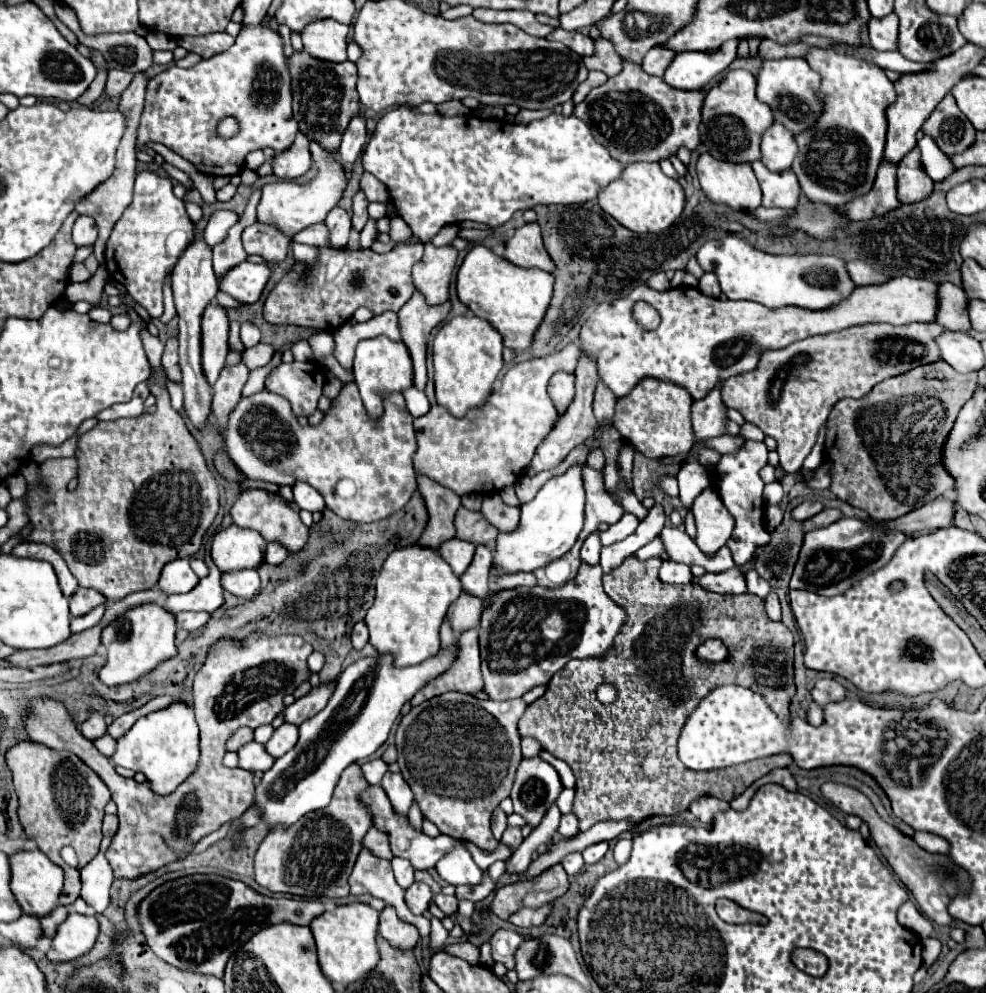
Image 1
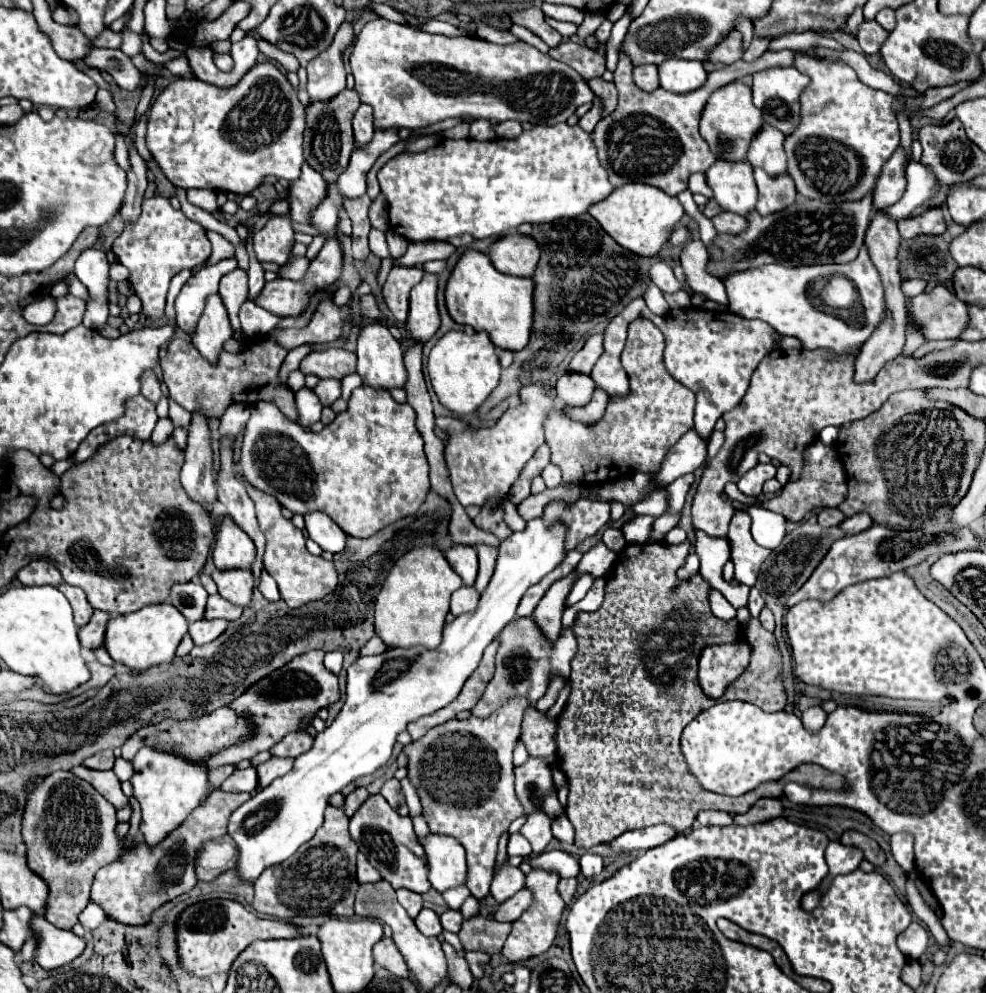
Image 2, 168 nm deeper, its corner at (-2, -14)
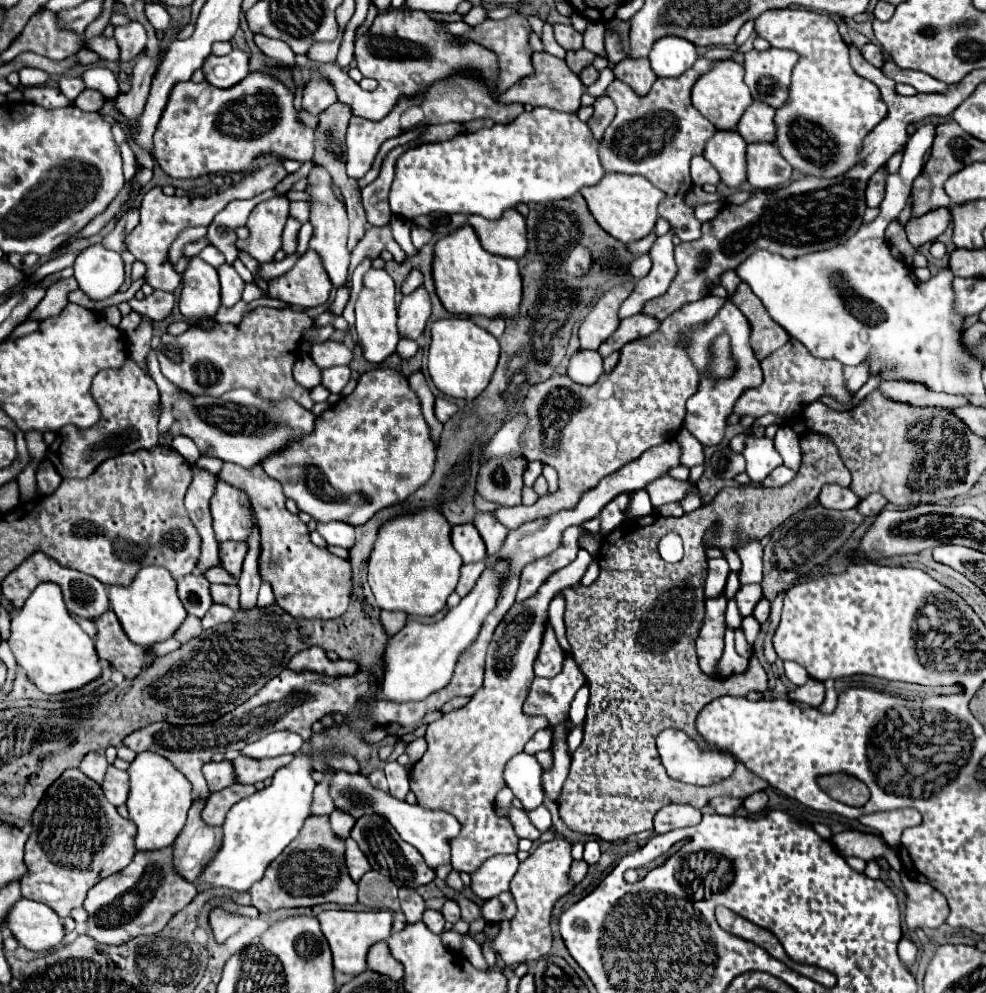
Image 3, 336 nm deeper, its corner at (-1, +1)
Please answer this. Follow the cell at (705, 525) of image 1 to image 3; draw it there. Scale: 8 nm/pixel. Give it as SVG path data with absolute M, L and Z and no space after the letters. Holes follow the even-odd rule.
M731 600L731 602L727 604L727 626L729 626L731 630L737 630L737 628L741 626L741 616L739 616L737 606L735 606L735 600Z

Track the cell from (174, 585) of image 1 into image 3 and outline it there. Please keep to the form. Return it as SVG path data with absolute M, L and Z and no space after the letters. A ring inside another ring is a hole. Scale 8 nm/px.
M187 574L177 582L177 588L185 610L197 618L203 618L213 604L209 594L209 580L203 574Z

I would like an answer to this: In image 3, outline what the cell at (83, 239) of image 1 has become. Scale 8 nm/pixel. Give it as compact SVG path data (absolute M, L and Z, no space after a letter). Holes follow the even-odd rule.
M101 244L85 248L75 260L75 280L91 300L105 300L113 296L123 280L123 258Z

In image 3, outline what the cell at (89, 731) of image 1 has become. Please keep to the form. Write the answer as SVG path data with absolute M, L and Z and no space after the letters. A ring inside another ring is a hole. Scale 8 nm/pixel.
M105 750L89 752L89 754L83 758L79 770L81 770L85 776L89 776L91 780L95 780L97 784L101 784L101 782L103 782L103 776L105 776L105 770L107 770Z

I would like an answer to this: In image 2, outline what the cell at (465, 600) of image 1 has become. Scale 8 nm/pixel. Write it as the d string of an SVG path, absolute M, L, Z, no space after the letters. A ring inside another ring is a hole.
M460 587L456 593L452 593L452 605L450 605L450 613L454 617L462 615L462 613L470 613L476 609L478 605L478 591L474 587Z

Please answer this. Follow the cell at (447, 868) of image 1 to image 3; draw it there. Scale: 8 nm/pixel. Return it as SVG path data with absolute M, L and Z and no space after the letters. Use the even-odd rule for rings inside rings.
M345 770L335 772L329 782L329 796L333 798L333 804L337 810L351 814L355 820L359 820L365 814L379 814L381 818L385 818L405 842L409 842L411 846L415 846L421 852L421 856L425 858L429 868L437 868L439 864L447 864L451 860L449 844L461 830L461 824L455 820L455 816L451 816L443 810L425 810L419 804L411 806L405 800L397 800L389 792L375 788L369 782L369 778L363 776L361 772L357 772L357 774L349 774Z

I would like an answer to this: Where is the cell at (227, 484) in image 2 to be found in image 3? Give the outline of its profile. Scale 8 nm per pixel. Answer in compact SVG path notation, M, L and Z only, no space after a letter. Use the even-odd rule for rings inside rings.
M257 526L253 528L247 544L249 544L249 552L245 556L243 570L241 570L241 576L239 576L241 610L251 610L251 608L257 606L257 590L261 586L259 568L257 568L257 560L259 560L259 530L257 530Z

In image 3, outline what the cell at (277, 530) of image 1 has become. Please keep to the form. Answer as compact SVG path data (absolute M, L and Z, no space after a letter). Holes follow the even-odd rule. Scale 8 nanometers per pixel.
M223 464L219 480L245 490L251 498L251 508L261 534L259 574L263 582L271 584L275 602L295 618L333 620L343 616L343 612L349 608L353 592L351 564L331 554L327 548L313 546L307 524L285 508L287 498L281 490L281 484L269 478L261 466L247 470L237 464Z

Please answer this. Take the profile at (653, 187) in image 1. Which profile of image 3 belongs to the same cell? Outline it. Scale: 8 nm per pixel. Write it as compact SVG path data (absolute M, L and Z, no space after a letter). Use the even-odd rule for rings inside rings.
M605 174L599 184L581 188L581 194L597 224L615 240L625 244L641 240L647 234L651 234L659 218L657 204L663 198L663 192L659 192L659 188L655 188L647 178L627 176L627 174Z

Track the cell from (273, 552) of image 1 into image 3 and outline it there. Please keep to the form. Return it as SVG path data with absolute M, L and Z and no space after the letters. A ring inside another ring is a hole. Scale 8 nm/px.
M261 584L261 588L259 588L259 608L267 608L267 606L271 606L275 602L275 598L273 598L273 592L271 592L271 586L269 584Z

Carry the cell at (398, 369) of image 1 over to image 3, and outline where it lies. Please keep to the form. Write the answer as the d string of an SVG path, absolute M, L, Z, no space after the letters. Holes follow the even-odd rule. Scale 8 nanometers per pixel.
M371 268L363 276L363 290L359 292L355 300L355 328L359 334L359 346L363 350L363 356L369 362L383 362L387 356L395 352L395 346L399 342L397 334L397 306L395 306L395 284L391 276L385 270L375 270Z

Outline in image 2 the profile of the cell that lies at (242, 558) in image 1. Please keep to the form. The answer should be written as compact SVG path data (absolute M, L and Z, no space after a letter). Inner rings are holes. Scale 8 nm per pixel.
M226 517L216 535L212 559L220 571L252 569L252 563L256 561L256 545L244 531L240 531L240 527L236 527Z

